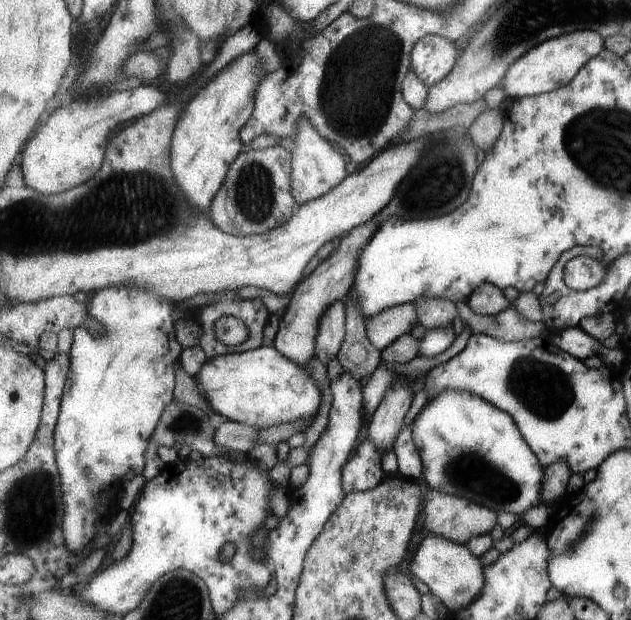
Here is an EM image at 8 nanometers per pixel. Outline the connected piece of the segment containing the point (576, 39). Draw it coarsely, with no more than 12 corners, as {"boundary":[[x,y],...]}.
{"boundary":[[595,30],[542,43],[502,81],[516,101],[565,87],[607,49]]}

